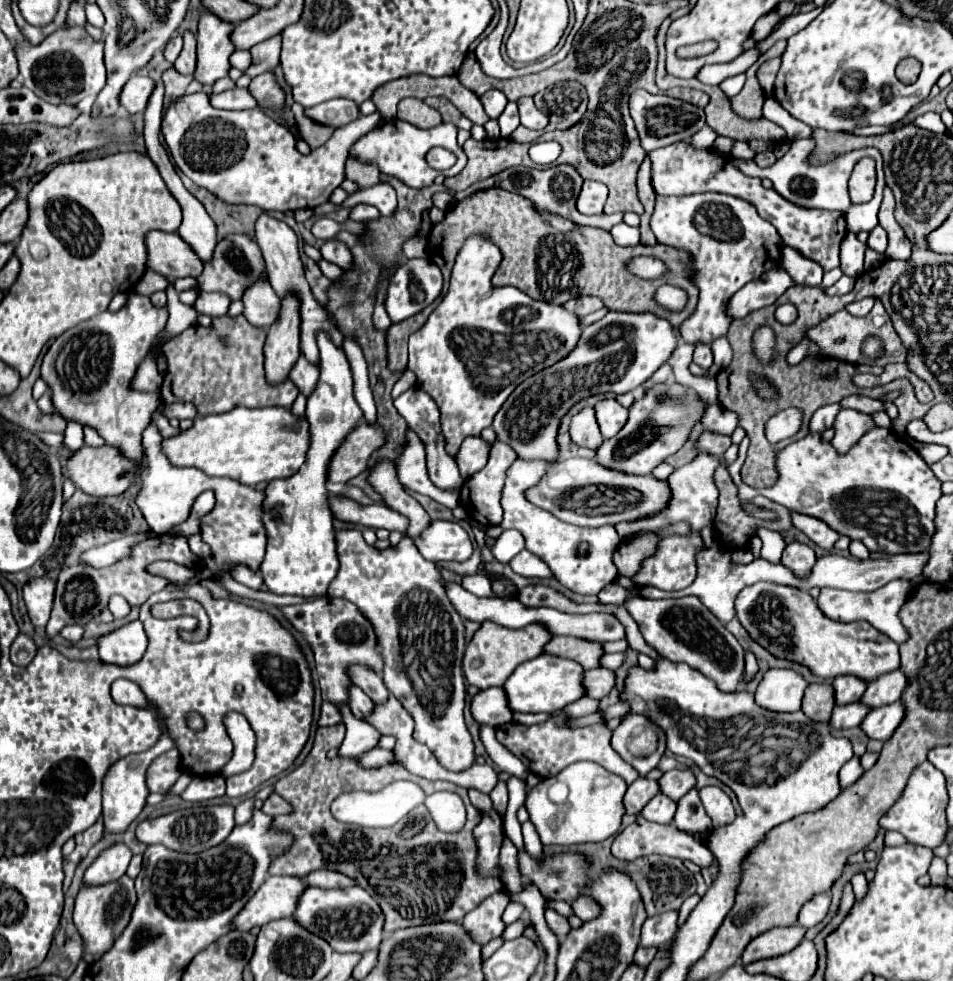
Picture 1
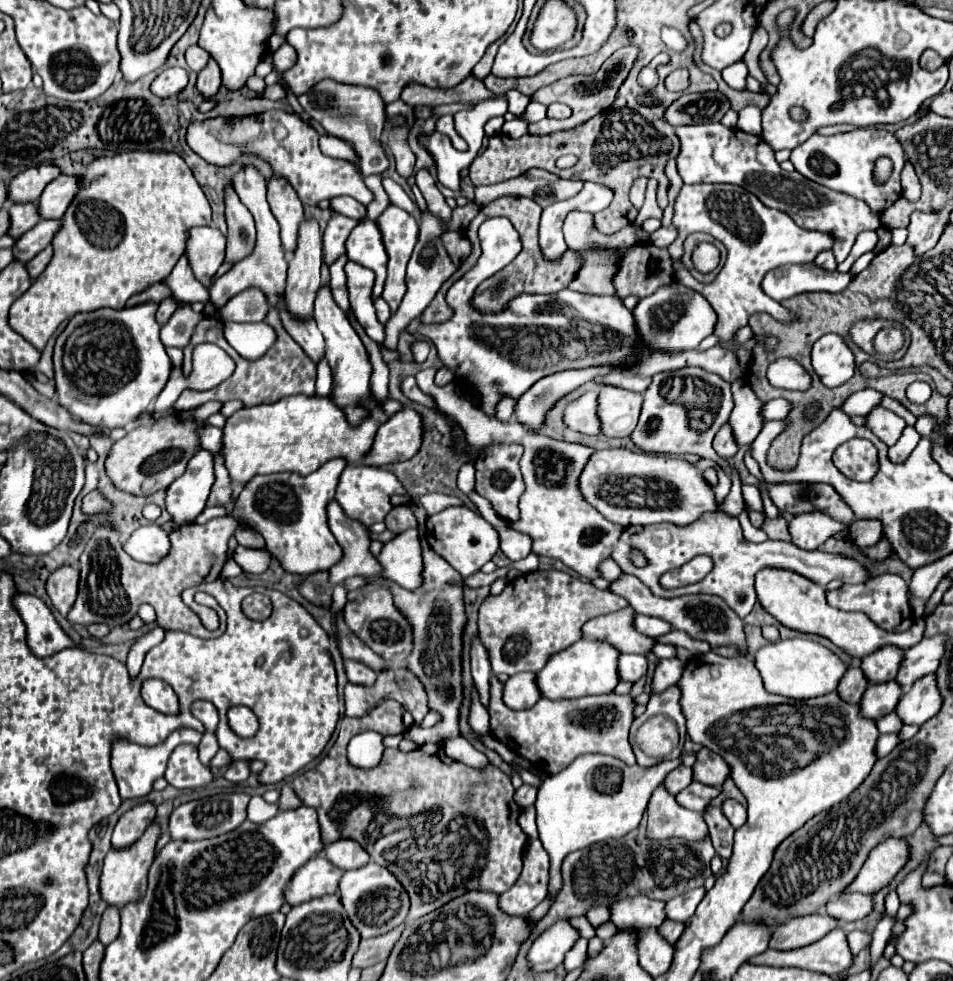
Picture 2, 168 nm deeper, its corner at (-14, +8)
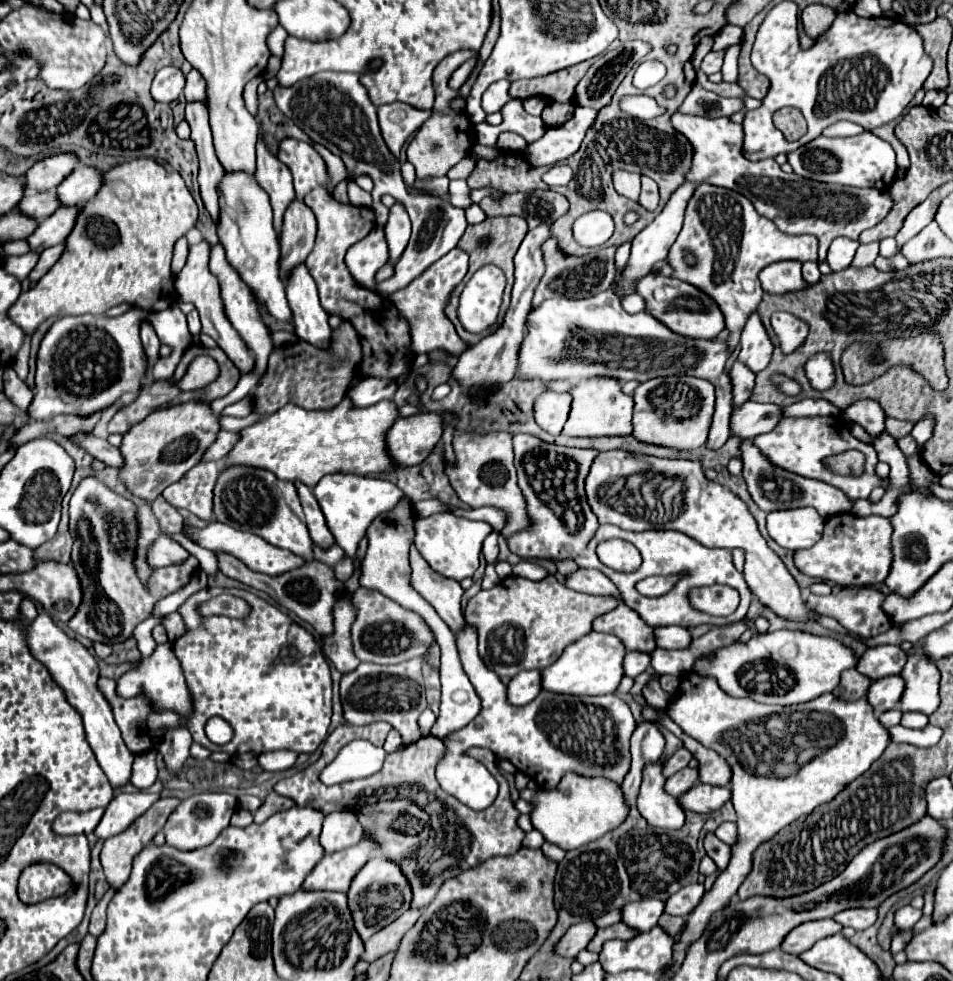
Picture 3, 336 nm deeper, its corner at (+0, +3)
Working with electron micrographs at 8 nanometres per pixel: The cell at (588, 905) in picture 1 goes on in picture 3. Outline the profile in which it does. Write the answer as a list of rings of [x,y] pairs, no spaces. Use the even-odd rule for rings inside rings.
[[[643,899],[623,907],[623,921],[641,931],[649,931],[653,925],[657,925],[663,911],[665,911],[665,901]]]

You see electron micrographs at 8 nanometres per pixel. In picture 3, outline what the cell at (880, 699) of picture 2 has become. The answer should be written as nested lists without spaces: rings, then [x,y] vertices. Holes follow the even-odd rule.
[[[889,675],[883,679],[877,679],[871,683],[867,699],[873,705],[875,713],[879,715],[881,711],[889,711],[899,705],[901,695],[905,691],[905,681],[901,675]]]

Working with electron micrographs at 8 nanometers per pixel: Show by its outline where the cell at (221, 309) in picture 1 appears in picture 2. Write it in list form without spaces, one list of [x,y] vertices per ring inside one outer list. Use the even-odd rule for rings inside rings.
[[[181,258],[175,268],[171,270],[171,274],[163,280],[163,284],[173,292],[173,296],[179,300],[179,302],[203,302],[205,308],[203,308],[203,314],[209,316],[209,314],[215,314],[215,306],[209,298],[209,288],[203,286],[191,272],[191,268],[187,266],[187,260]]]

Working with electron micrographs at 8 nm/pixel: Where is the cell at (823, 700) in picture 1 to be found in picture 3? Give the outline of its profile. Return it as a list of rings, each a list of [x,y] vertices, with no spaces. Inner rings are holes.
[[[847,669],[845,673],[841,673],[841,683],[833,691],[833,695],[841,697],[843,701],[857,701],[867,695],[869,685],[871,685],[869,677],[861,675],[857,669]]]

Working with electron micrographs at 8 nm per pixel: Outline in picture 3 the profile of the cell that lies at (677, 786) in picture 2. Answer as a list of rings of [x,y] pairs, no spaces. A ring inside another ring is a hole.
[[[685,767],[685,769],[681,769],[679,773],[675,773],[673,777],[667,779],[665,791],[671,793],[673,797],[681,797],[681,795],[687,793],[697,781],[699,781],[699,771],[697,771],[697,769],[691,769],[691,767]]]

